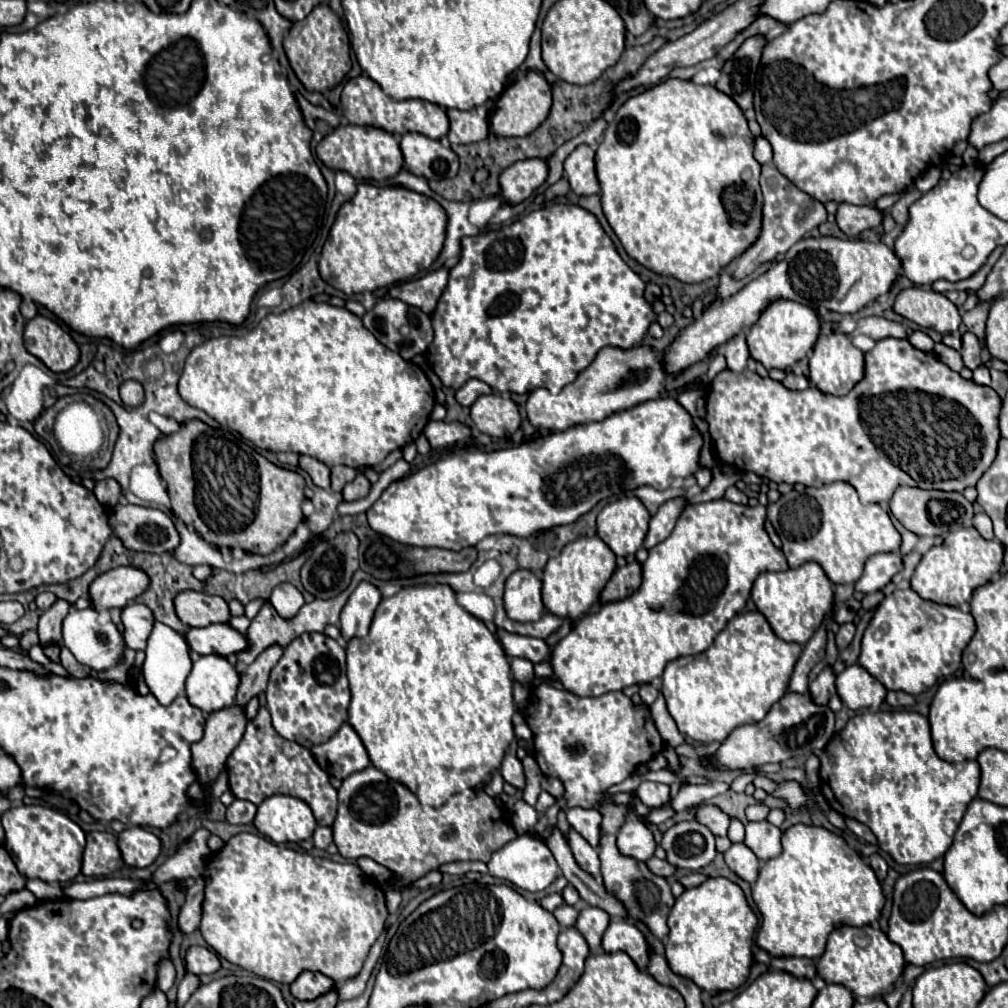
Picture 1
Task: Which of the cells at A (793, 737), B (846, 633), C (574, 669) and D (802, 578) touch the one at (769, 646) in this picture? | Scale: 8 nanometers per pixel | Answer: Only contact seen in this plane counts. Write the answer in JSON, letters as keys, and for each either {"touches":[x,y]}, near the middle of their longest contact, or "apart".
{"A":{"touches":[757,721]},"B":"apart","C":{"touches":[704,650]},"D":{"touches":[774,631]}}

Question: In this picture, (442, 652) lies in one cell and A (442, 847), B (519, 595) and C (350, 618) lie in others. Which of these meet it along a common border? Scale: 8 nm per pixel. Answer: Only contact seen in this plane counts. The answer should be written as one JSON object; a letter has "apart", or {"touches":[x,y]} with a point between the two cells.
{"A":{"touches":[414,793]},"B":"apart","C":{"touches":[369,625]}}

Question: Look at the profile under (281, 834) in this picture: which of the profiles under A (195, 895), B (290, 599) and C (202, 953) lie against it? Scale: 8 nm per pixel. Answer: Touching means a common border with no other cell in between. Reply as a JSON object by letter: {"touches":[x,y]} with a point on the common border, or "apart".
{"A":"apart","B":"apart","C":"apart"}

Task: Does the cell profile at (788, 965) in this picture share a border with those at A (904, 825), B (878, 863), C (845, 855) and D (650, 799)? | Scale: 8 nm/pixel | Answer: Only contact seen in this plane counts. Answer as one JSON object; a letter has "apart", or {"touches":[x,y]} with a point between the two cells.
{"A":"apart","B":"apart","C":{"touches":[795,957]},"D":"apart"}

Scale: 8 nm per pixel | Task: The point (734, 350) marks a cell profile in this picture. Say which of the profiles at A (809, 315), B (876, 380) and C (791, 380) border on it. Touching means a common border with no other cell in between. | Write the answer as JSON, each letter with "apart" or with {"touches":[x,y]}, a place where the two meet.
{"A":{"touches":[747,347]},"B":{"touches":[737,374]},"C":"apart"}

